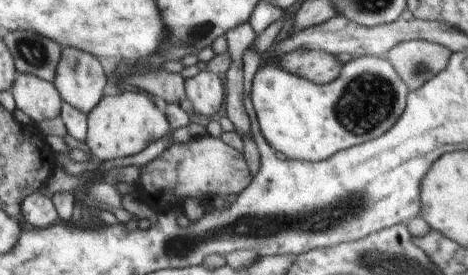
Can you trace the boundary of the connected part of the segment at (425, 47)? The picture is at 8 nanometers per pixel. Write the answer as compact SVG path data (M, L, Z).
M407 40L386 51L385 60L406 83L408 91L419 89L441 73L449 63L452 51L437 42Z

